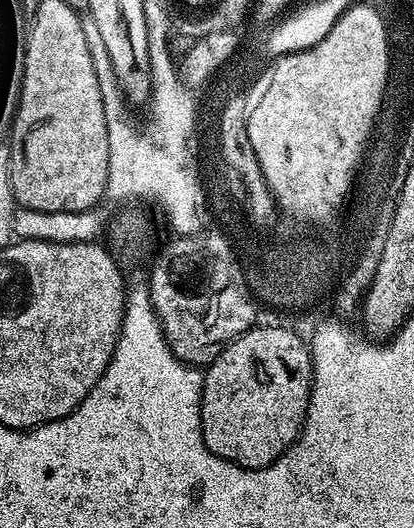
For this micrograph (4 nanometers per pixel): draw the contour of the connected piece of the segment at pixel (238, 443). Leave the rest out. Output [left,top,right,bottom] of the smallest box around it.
[201,325,311,469]

